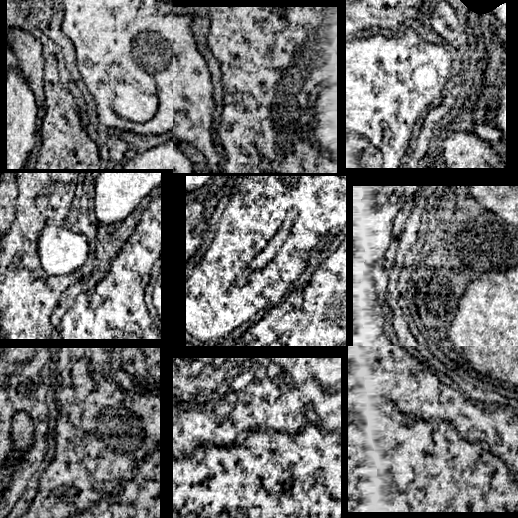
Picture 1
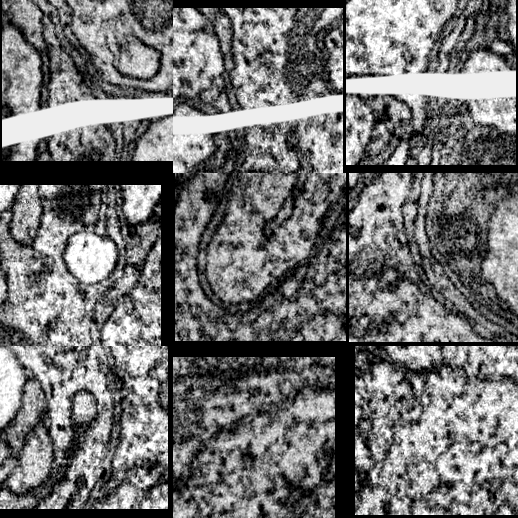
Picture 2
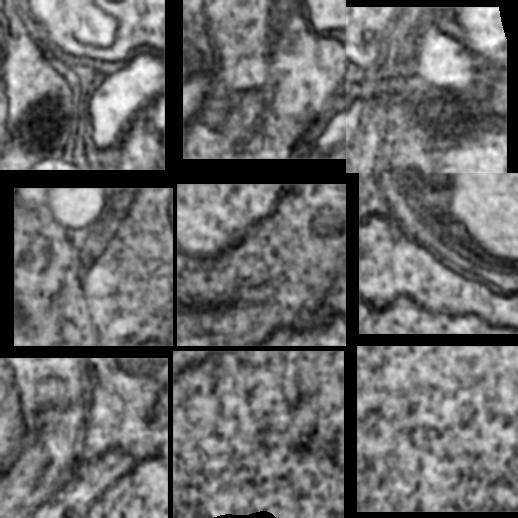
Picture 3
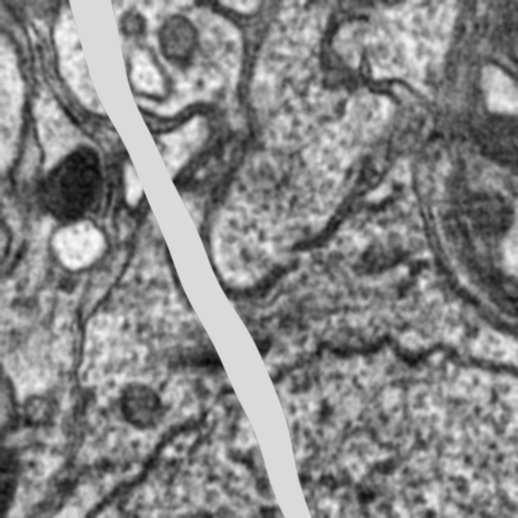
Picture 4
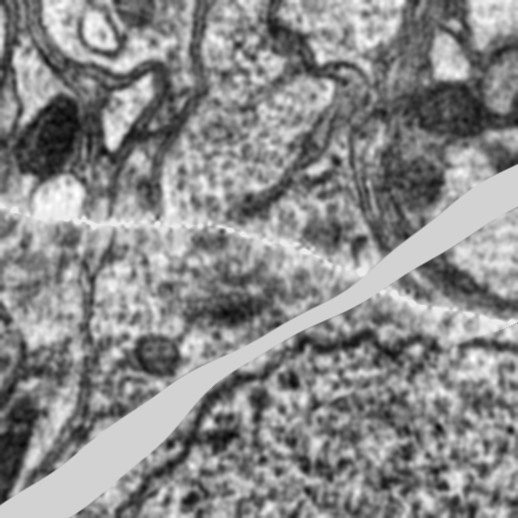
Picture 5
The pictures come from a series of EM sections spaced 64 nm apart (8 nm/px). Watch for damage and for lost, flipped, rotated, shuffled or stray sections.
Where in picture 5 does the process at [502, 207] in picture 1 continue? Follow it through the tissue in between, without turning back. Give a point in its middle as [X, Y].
[448, 63]

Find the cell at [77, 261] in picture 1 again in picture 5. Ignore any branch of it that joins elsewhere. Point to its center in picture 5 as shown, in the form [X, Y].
[58, 201]

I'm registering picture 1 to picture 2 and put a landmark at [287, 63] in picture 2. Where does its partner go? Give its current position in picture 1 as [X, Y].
[272, 113]

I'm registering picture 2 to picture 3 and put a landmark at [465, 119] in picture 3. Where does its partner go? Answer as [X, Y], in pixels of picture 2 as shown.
[509, 156]

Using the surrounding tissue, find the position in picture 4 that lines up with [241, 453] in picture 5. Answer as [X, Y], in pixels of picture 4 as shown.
[189, 469]

